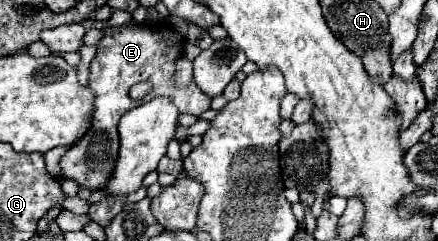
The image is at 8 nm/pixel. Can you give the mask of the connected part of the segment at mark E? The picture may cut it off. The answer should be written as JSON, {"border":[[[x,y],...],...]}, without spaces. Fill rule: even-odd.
{"border":[[[127,22],[123,26],[107,26],[103,28],[103,38],[97,42],[97,56],[91,62],[91,76],[89,88],[95,94],[95,110],[93,122],[87,134],[63,156],[61,160],[61,176],[75,178],[77,184],[87,186],[91,190],[99,190],[105,186],[107,178],[111,176],[119,152],[119,136],[117,124],[119,118],[157,96],[167,96],[175,102],[181,114],[199,116],[201,112],[209,110],[211,100],[199,92],[199,86],[191,82],[185,88],[175,86],[175,62],[183,56],[185,38],[177,30],[159,24],[137,24]],[[137,82],[153,82],[153,90],[143,100],[133,100],[129,96],[129,88]]]}

